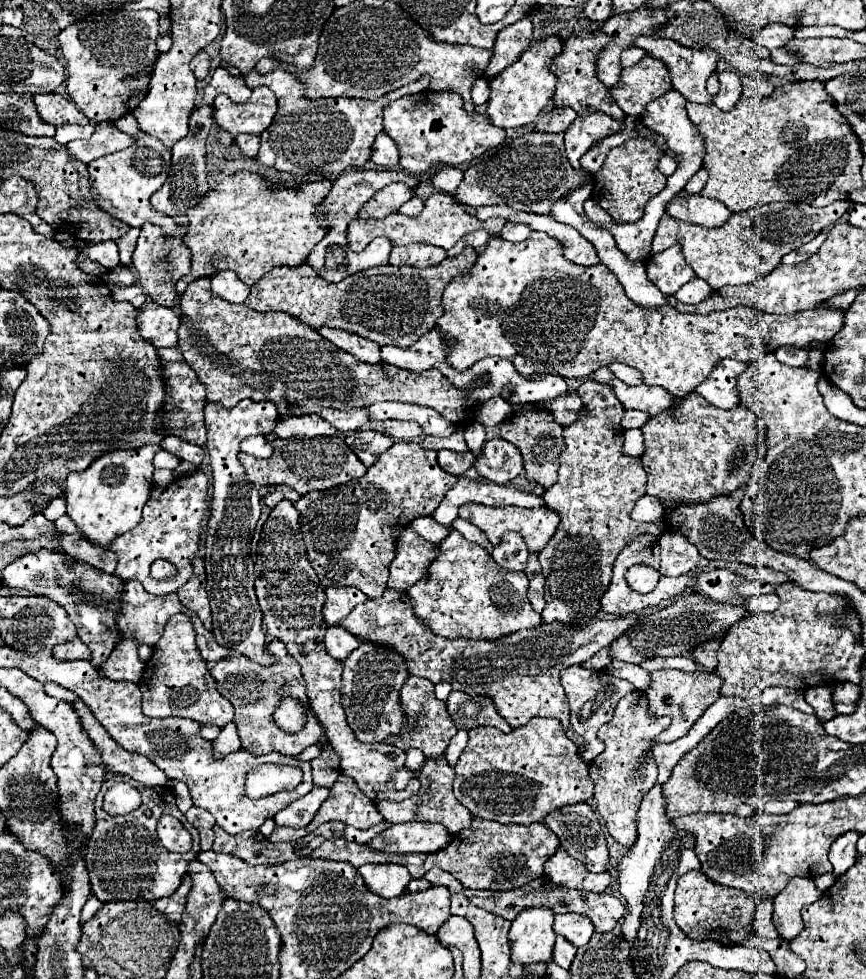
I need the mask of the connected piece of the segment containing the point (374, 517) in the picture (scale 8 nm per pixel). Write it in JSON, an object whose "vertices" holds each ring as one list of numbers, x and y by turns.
{"vertices":[[394,443,380,459,366,471,364,477,348,481,328,491,312,491,302,495,294,507,300,511,302,535,308,547,308,559,324,587,354,585,368,597,382,597,388,579,388,565,396,557,396,543,402,523,408,527,416,517,430,517,446,491,456,483,456,477,444,473,436,461,436,451,428,451,418,443]]}

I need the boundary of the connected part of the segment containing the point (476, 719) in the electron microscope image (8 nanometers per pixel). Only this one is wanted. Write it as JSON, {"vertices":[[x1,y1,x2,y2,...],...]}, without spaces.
{"vertices":[[452,691,446,701,448,715,452,717,456,729,474,729,480,725,496,727,504,733,510,733,512,727,498,715,496,707,490,699,480,695,468,695]]}

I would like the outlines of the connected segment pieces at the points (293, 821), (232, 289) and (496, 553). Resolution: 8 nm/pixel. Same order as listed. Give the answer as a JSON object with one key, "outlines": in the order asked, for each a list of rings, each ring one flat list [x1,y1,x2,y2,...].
{"outlines":[[[314,787,308,795,304,795,302,799,298,799,296,803,284,807,280,813,276,813,274,821,280,827,292,827,292,829,300,829,304,825,308,825,314,817,314,813,320,809,322,801,328,799,330,789,324,787]],[[220,271,212,277,212,293,226,299,226,301,232,301,232,303,244,303,244,299,250,293,250,287,244,285,236,277,236,273]],[[504,533,500,545,496,545,492,551,492,559,500,567,512,571,524,571,526,557,528,557,528,547,518,533]]]}

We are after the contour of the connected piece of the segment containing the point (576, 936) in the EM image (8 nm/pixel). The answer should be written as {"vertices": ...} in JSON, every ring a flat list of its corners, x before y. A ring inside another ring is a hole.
{"vertices":[[564,913,564,915,554,917,554,933,564,937,566,941,570,941,574,947,582,947,590,941,594,927,588,921,588,917,584,917,584,915]]}

